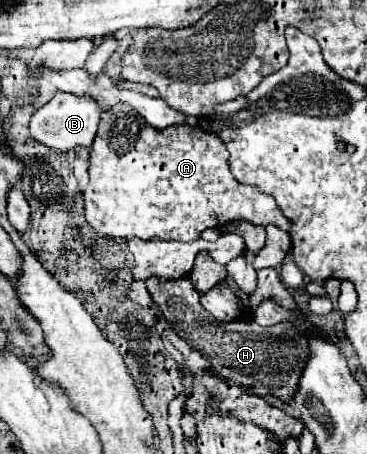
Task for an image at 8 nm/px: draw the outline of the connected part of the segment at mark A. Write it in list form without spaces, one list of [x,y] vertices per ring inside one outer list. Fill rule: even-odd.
[[[117,105],[101,113],[99,131],[91,145],[89,185],[83,189],[83,201],[87,223],[97,233],[107,237],[139,237],[145,241],[151,237],[161,237],[167,241],[189,243],[199,239],[201,231],[209,227],[219,229],[233,221],[247,221],[263,227],[277,225],[283,231],[291,229],[283,213],[279,213],[275,199],[265,197],[265,193],[259,193],[259,189],[251,189],[251,185],[237,183],[235,177],[231,177],[227,165],[227,147],[213,133],[189,125],[157,131],[147,125],[141,115],[129,109],[129,105]]]

